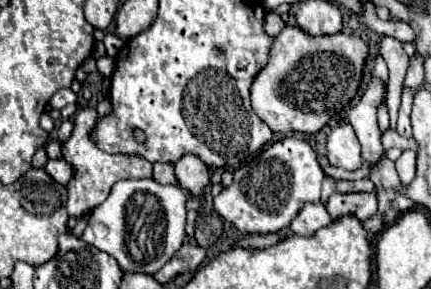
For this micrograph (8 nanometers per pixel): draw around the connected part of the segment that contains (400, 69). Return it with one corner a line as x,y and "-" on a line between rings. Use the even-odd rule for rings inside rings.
384,37
380,43
380,55
384,57
388,71
390,71
390,83
386,93
386,105
390,111
390,127
396,129
398,119
398,107
400,107
400,93
402,93
402,81
406,75
406,69
410,65
410,57
406,55
402,43
394,37

